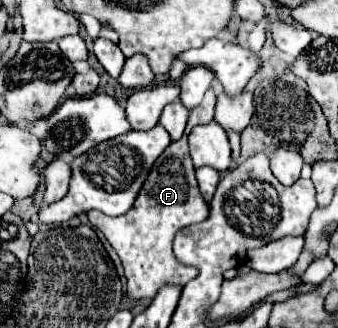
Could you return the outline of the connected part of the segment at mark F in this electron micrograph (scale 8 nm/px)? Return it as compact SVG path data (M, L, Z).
M210 88L202 104L190 112L186 134L178 142L172 142L166 152L160 154L160 158L154 162L144 186L140 188L140 196L136 196L136 202L132 204L132 210L120 216L106 216L100 210L88 210L86 214L90 224L102 230L110 246L120 256L126 272L126 298L132 302L144 298L152 300L162 284L184 286L198 274L194 266L184 266L182 262L176 262L176 256L172 252L172 240L180 228L204 222L208 218L210 206L204 202L198 190L194 166L188 152L188 134L196 124L208 124L214 118L214 104L216 98Z

